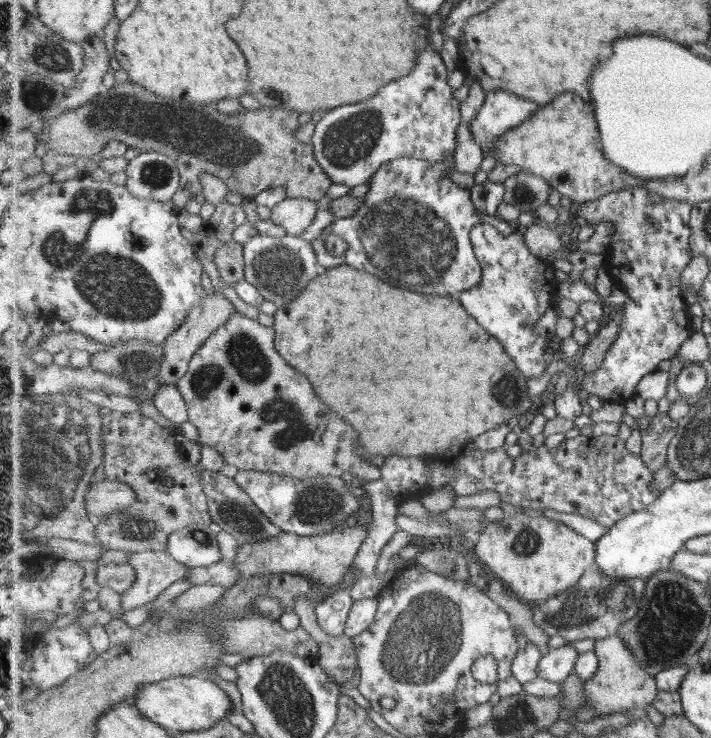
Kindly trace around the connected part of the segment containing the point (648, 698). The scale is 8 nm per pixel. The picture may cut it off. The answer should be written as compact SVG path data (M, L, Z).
M618 635L602 637L595 641L594 650L598 658L596 672L582 681L586 704L595 709L597 716L609 716L615 712L627 712L654 704L660 694L656 677L639 664L627 643Z

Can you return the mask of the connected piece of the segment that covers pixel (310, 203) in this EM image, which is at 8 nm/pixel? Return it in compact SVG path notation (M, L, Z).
M287 196L272 208L271 221L281 226L289 235L303 234L317 214L315 200Z

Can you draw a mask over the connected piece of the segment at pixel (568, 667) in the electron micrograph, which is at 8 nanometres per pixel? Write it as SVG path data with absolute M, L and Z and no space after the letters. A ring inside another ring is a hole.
M567 645L561 648L549 649L542 657L537 667L539 678L549 682L563 682L577 664L578 653Z

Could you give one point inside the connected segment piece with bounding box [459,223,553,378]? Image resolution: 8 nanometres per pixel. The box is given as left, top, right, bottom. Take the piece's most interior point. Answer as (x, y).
(514, 293)

